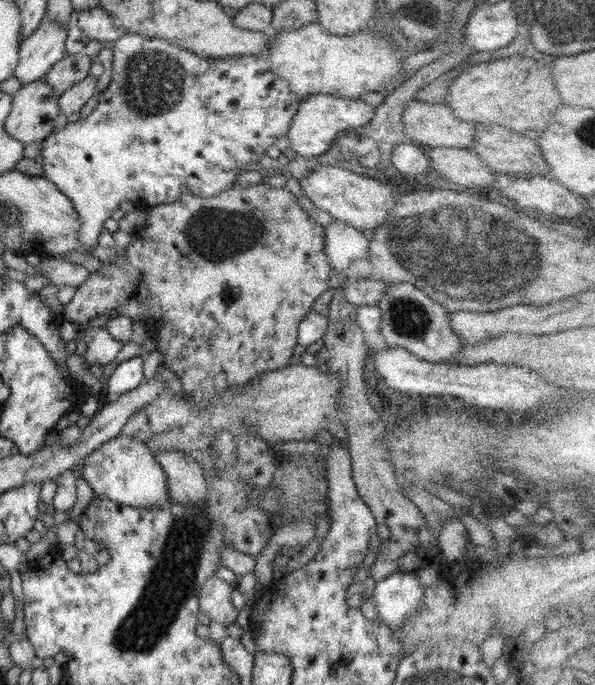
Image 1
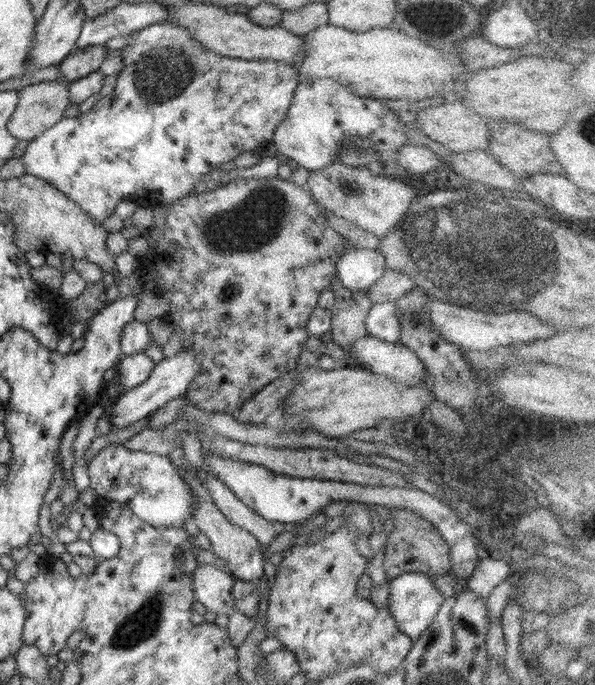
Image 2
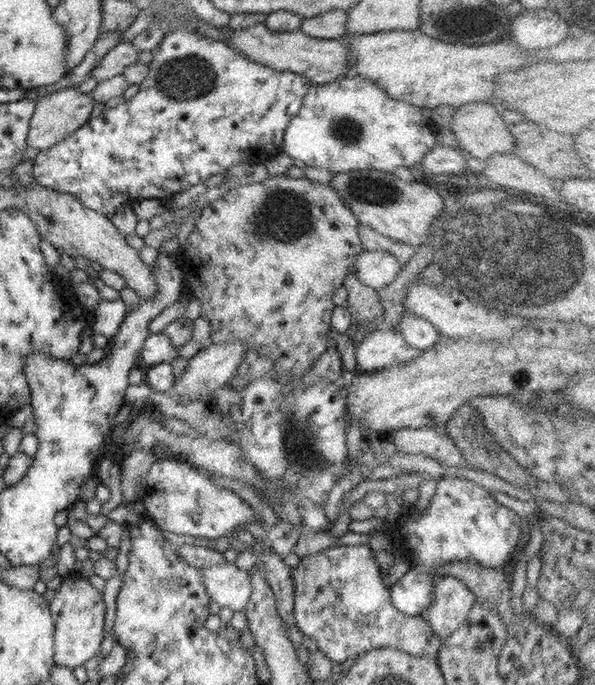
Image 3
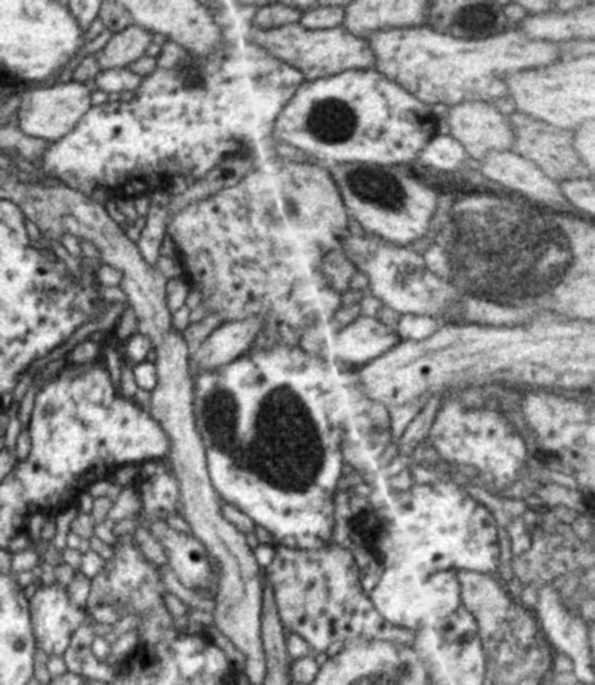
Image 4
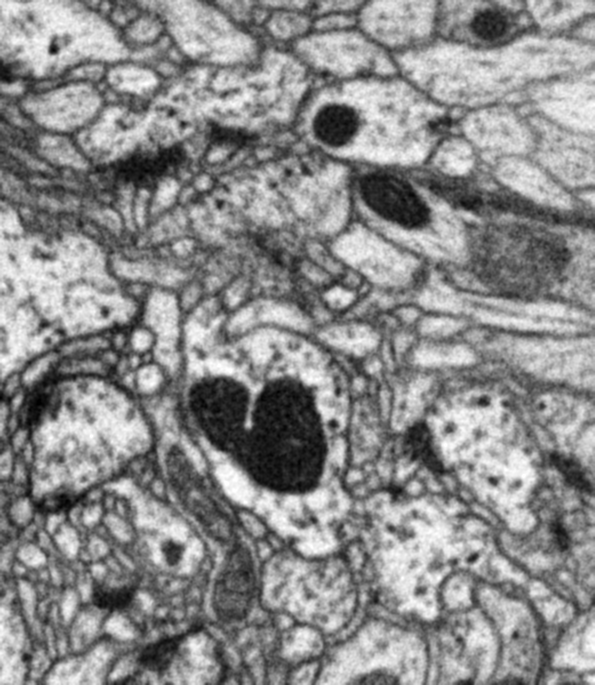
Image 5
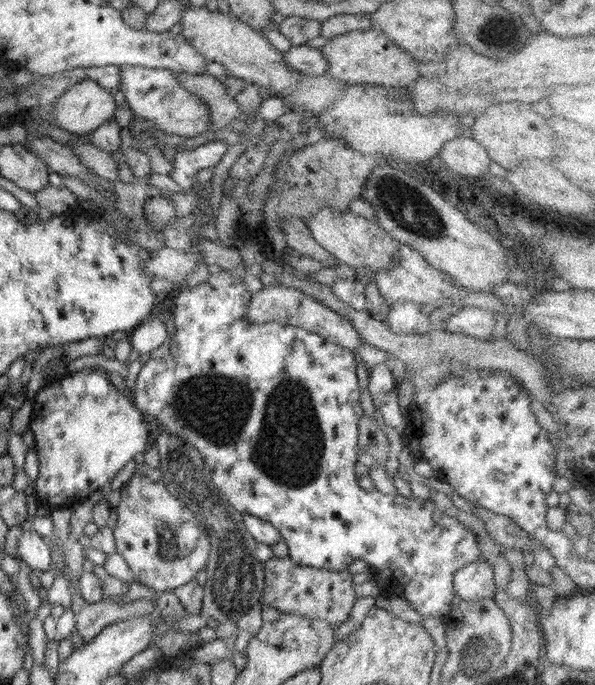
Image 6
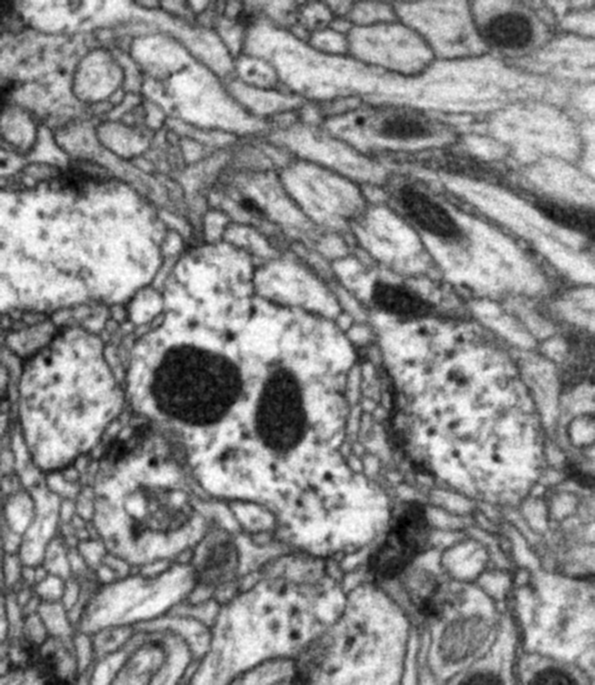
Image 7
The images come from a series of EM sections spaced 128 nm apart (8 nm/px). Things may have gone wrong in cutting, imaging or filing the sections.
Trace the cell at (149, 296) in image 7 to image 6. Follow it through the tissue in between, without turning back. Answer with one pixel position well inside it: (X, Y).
(151, 335)

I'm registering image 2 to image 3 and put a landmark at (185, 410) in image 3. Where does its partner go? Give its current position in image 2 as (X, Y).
(167, 403)

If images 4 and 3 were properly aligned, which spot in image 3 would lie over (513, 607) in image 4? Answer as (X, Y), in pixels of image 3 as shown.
(536, 612)

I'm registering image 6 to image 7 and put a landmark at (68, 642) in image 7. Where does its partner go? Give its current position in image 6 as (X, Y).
(93, 670)

